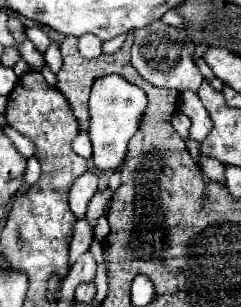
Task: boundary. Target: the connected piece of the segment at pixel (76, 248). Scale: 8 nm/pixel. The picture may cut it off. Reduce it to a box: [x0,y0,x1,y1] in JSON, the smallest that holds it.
[70,218,92,266]

